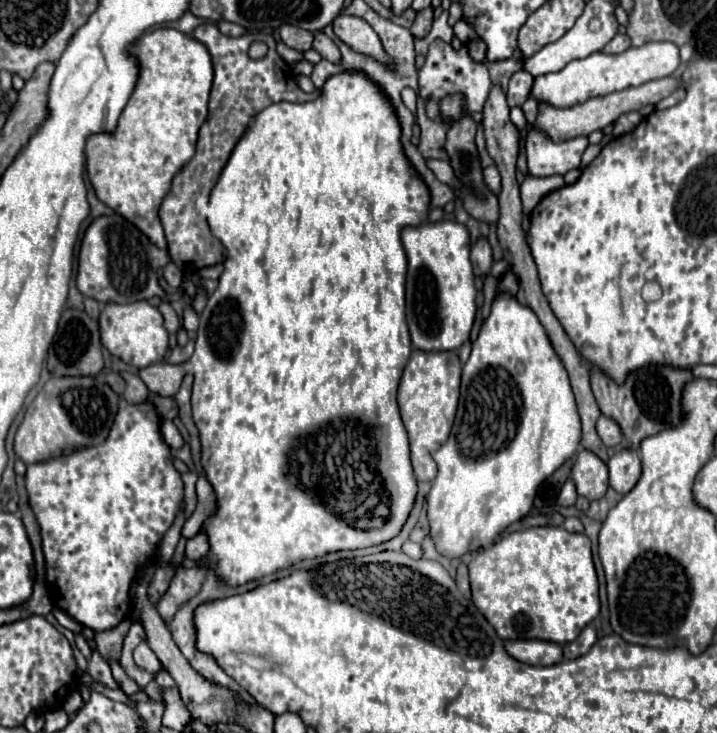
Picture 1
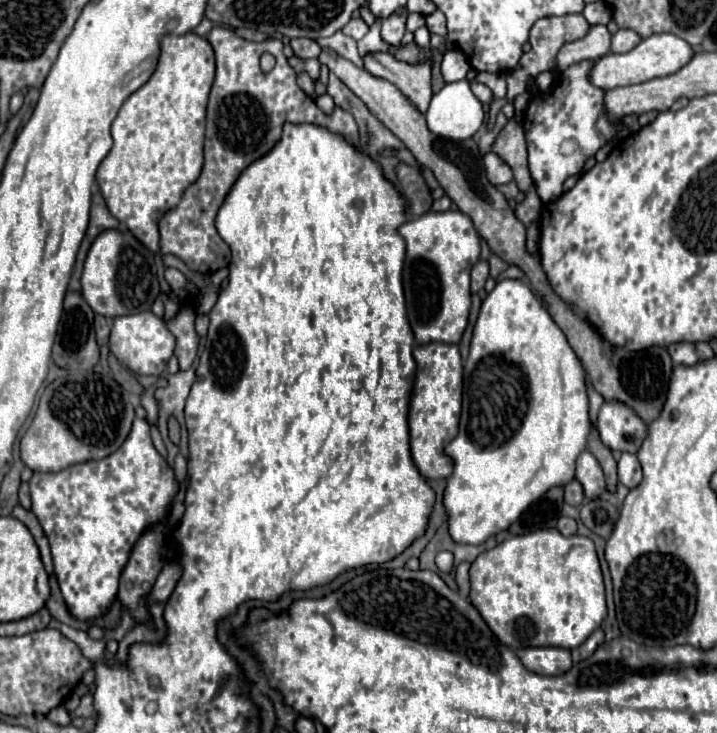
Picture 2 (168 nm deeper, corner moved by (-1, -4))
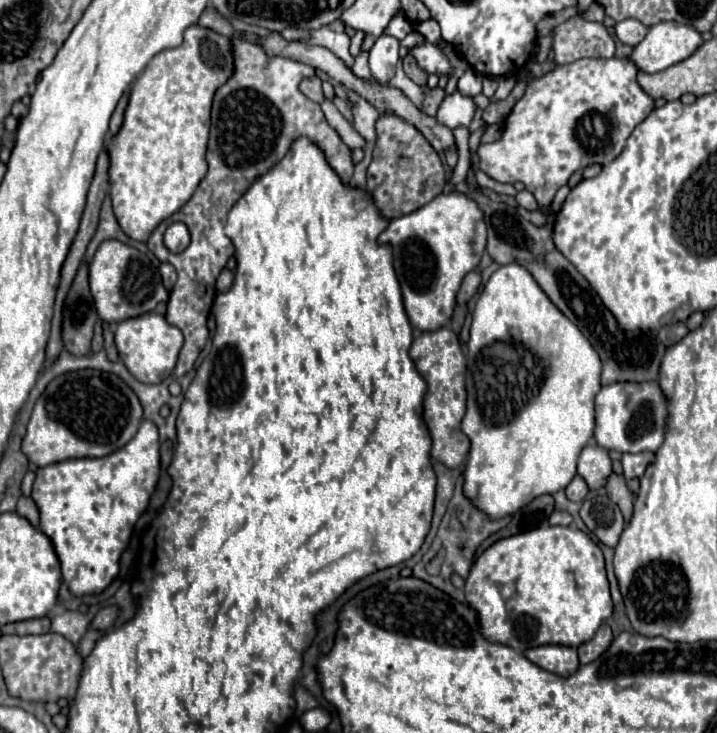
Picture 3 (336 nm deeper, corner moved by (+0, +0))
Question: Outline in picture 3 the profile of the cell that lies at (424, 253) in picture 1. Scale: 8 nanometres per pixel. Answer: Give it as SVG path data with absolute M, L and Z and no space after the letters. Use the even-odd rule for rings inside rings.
M460 192L440 194L416 212L394 218L378 240L392 244L394 268L410 324L422 332L450 324L460 284L478 266L486 248L486 224L478 204Z

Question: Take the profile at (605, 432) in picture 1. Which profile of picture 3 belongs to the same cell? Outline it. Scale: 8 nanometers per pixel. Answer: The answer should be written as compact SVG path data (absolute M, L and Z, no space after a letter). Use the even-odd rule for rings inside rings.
M616 382L602 386L596 396L596 432L598 446L616 452L656 452L664 440L666 400L656 382L636 386L632 382Z

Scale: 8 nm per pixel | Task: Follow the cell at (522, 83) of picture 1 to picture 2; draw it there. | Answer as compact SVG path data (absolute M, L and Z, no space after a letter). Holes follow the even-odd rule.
M567 14L567 16L553 16L553 18L543 18L543 20L537 20L531 28L531 38L529 38L529 44L531 44L531 50L523 54L519 66L507 74L507 94L503 99L494 99L490 103L489 109L489 122L487 125L488 130L492 130L496 121L497 114L501 111L502 107L507 102L513 102L515 96L523 94L527 90L527 80L529 76L537 76L539 72L545 72L545 70L555 70L557 62L555 62L555 56L557 52L561 50L563 44L567 42L575 42L575 40L581 40L585 34L589 32L589 24L587 20L583 18L583 14Z

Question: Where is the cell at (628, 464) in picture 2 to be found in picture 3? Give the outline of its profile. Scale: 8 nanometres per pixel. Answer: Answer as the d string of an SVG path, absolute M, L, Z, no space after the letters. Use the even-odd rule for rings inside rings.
M638 452L638 454L624 454L622 456L622 466L624 466L624 478L640 478L646 470L646 466L652 462L654 454L652 452Z

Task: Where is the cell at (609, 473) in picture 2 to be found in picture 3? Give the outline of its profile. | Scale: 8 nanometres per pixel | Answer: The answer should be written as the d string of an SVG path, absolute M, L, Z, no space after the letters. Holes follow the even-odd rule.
M612 472L608 482L606 482L606 490L608 490L608 496L612 498L612 502L616 502L628 522L628 518L632 516L632 500L634 496L630 494L630 490L626 488L626 480L622 478L622 474L616 474Z

